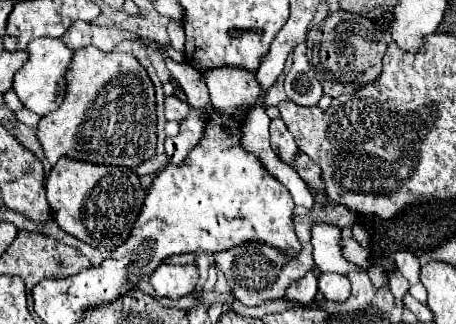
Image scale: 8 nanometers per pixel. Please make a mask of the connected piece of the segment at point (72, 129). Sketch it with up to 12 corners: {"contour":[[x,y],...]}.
{"contour":[[74,53],[36,137],[70,157],[154,157],[154,87],[132,53]]}

